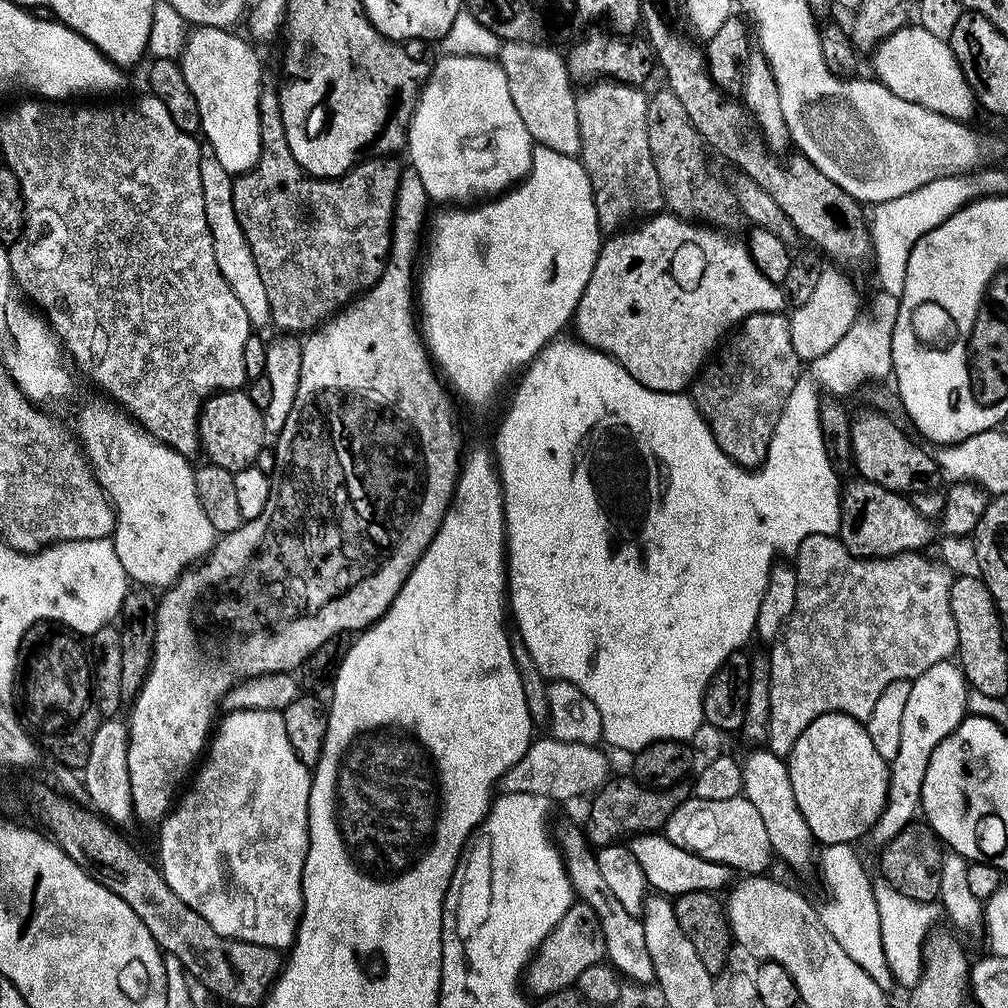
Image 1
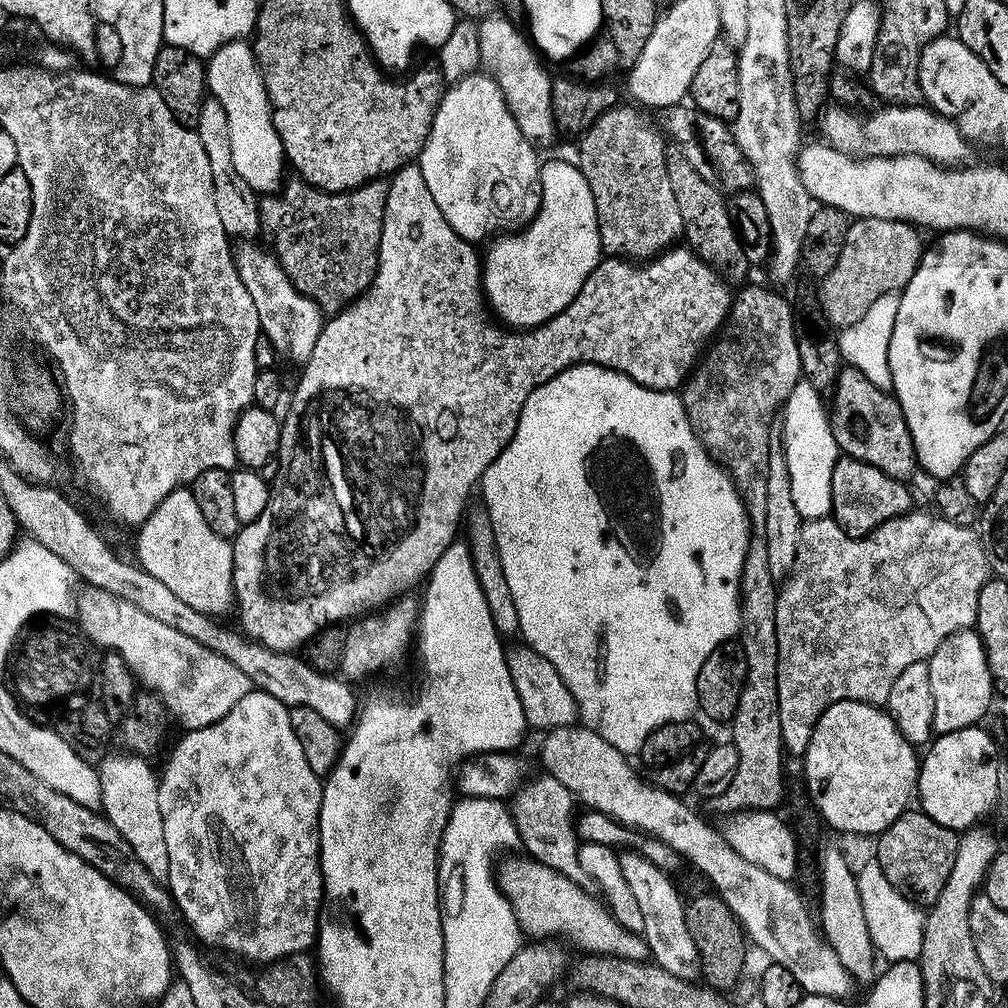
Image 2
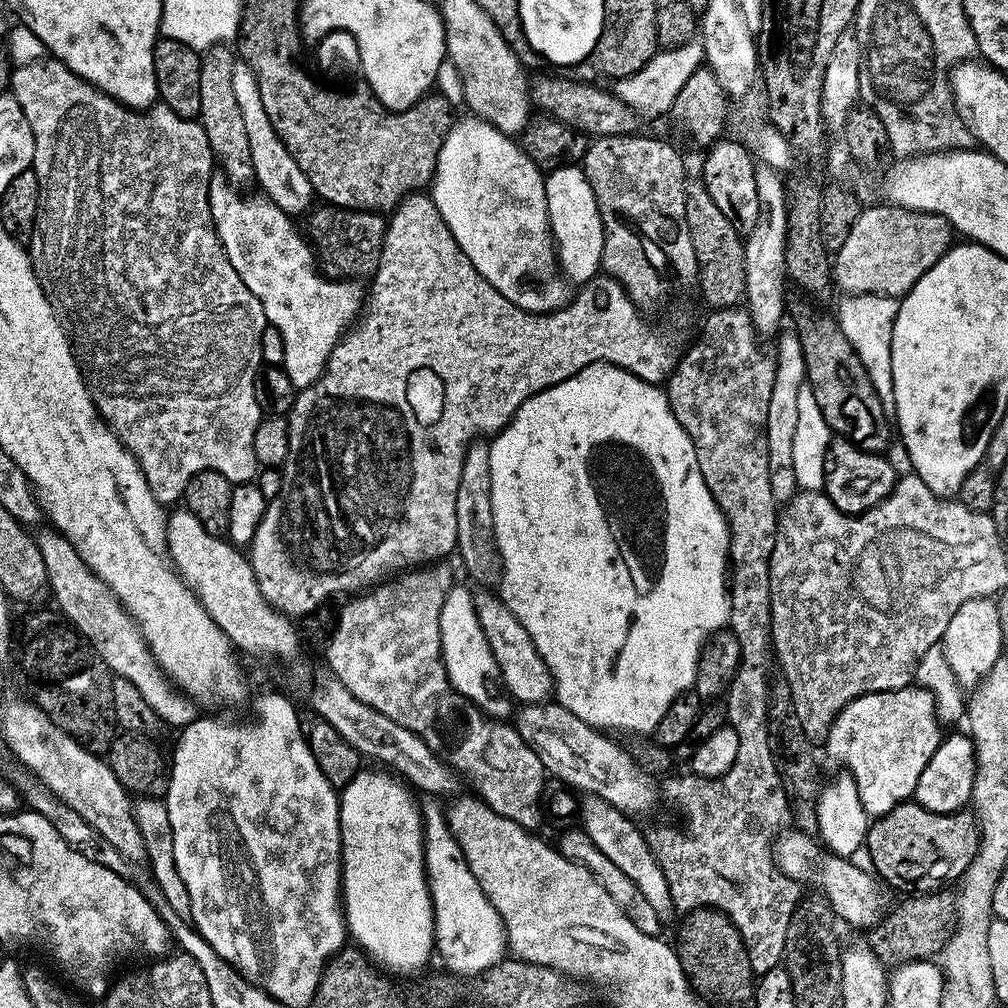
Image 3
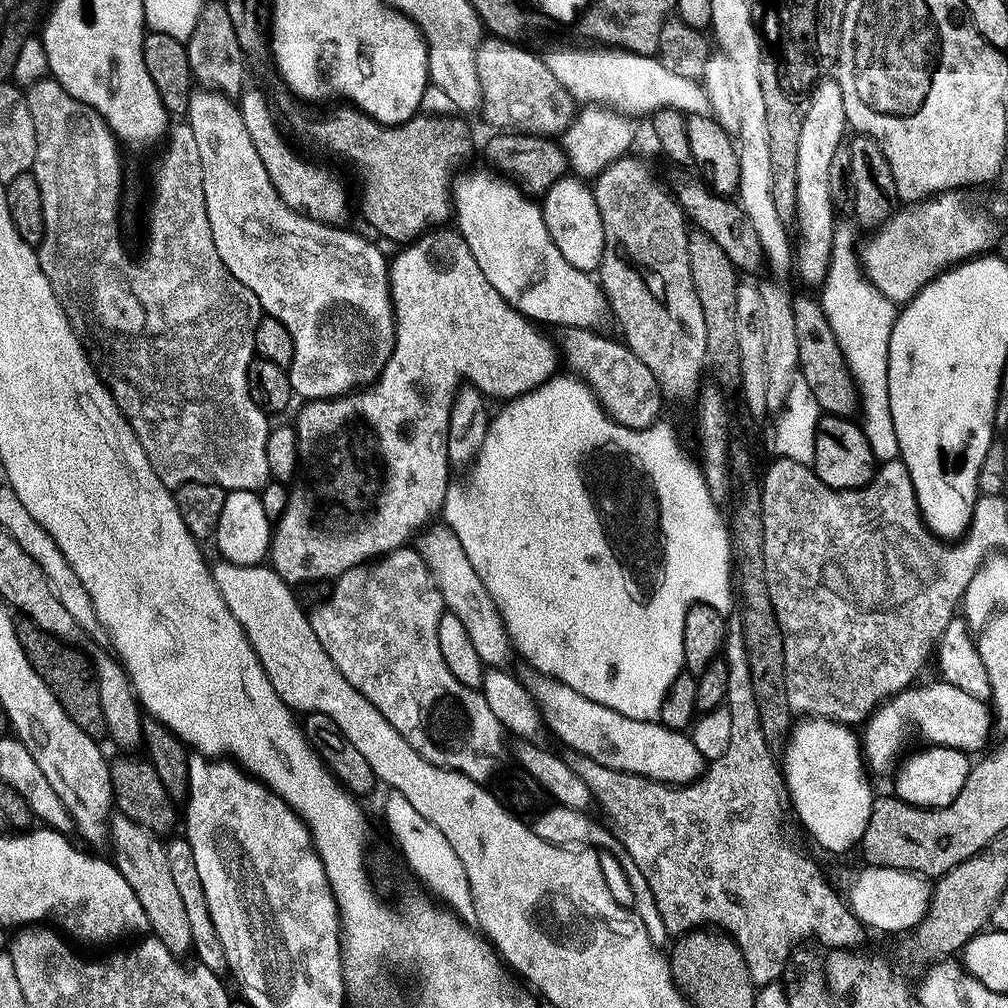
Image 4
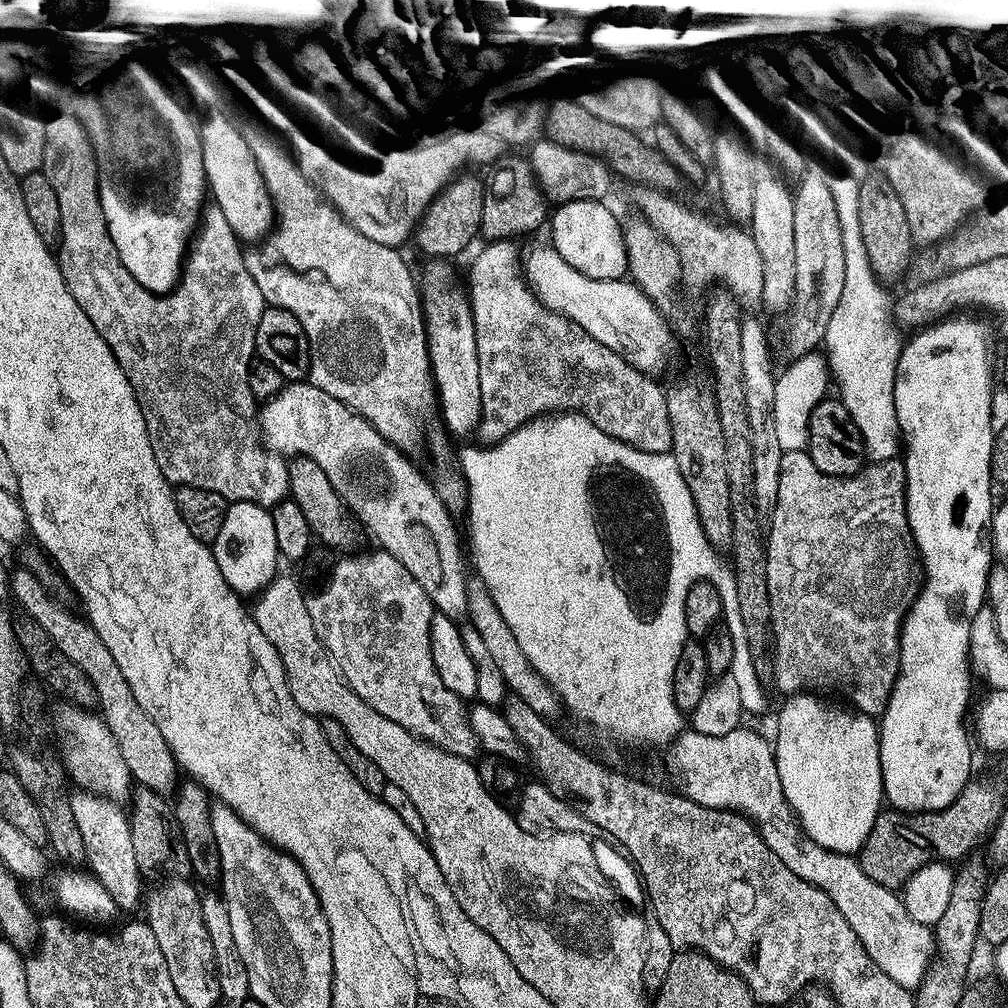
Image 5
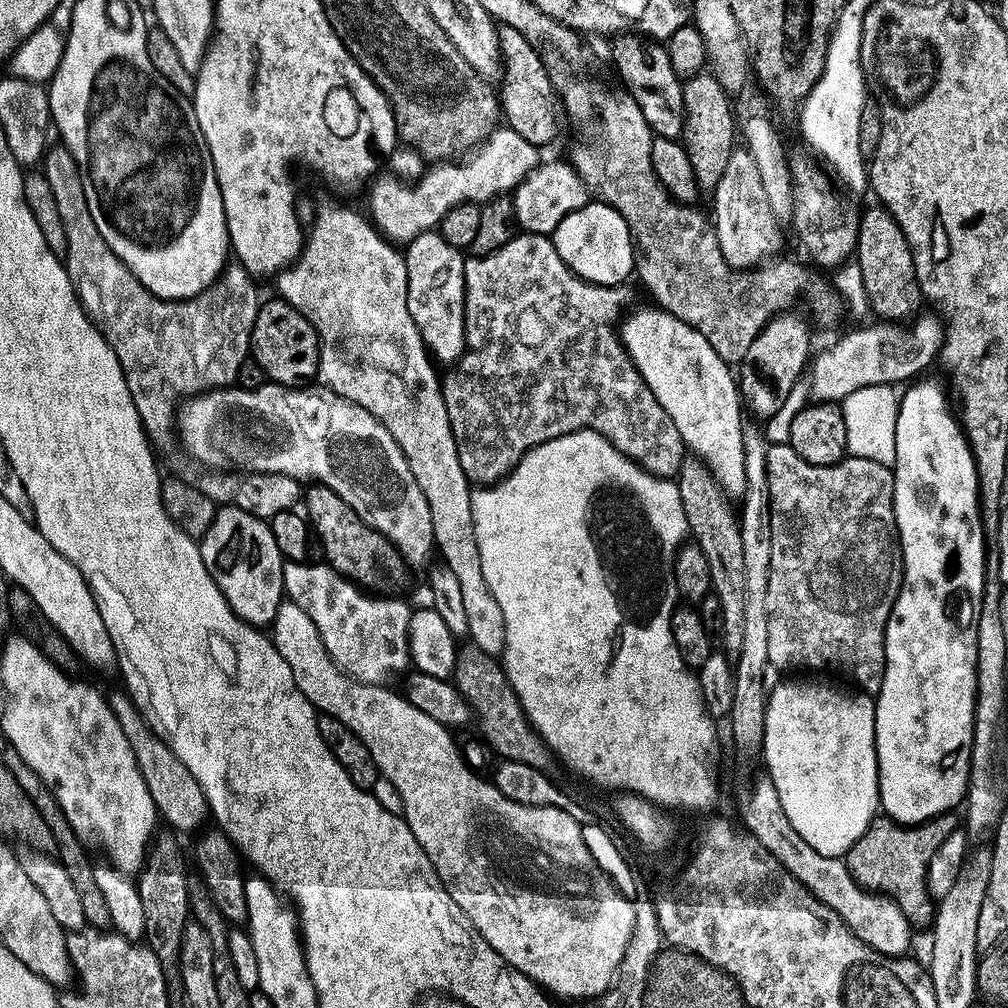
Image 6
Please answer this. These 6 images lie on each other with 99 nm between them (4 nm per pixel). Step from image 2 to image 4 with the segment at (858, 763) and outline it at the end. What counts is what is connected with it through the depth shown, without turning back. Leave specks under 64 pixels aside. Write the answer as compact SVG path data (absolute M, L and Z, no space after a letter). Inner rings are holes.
M936 680L928 684L922 682L912 685L885 700L868 717L862 728L864 736L862 732L860 741L867 767L874 774L891 773L896 764L894 758L905 744L910 728L914 728L929 745L974 754L987 742L988 734L992 732L991 709L978 697L979 695L963 691L952 683Z

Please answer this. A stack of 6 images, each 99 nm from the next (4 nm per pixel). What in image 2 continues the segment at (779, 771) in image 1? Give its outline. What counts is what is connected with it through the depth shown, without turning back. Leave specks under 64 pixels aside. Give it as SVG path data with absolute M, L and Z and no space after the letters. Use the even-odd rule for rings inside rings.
M825 847L819 853L820 916L818 924L828 944L837 952L838 958L849 972L853 981L871 985L877 975L877 953L873 949L871 936L867 930L866 917L863 914L862 902L859 900L857 873L848 865L848 860L836 848Z

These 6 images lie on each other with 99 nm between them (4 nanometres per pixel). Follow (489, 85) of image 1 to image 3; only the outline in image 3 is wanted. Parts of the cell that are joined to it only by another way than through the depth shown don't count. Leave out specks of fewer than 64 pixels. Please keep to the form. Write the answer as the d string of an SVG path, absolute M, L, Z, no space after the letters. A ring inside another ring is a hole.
M467 115L453 123L437 152L430 195L438 206L438 214L442 214L446 226L450 226L450 234L462 254L470 258L474 270L478 270L498 294L510 298L510 302L527 312L553 312L555 308L562 308L570 299L570 288L563 279L552 277L552 268L554 272L558 261L554 255L552 229L548 227L545 173L509 133L499 132L478 115Z

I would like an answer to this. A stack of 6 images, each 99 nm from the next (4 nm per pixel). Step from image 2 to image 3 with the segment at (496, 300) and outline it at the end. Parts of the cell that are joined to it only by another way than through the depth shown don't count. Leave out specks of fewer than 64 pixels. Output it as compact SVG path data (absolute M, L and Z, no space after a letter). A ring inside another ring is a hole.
M580 166L553 167L547 173L544 189L548 199L548 227L552 229L554 255L559 271L564 271L563 275L573 285L582 285L597 275L602 268L600 259L604 231L594 190L586 178L583 167Z

